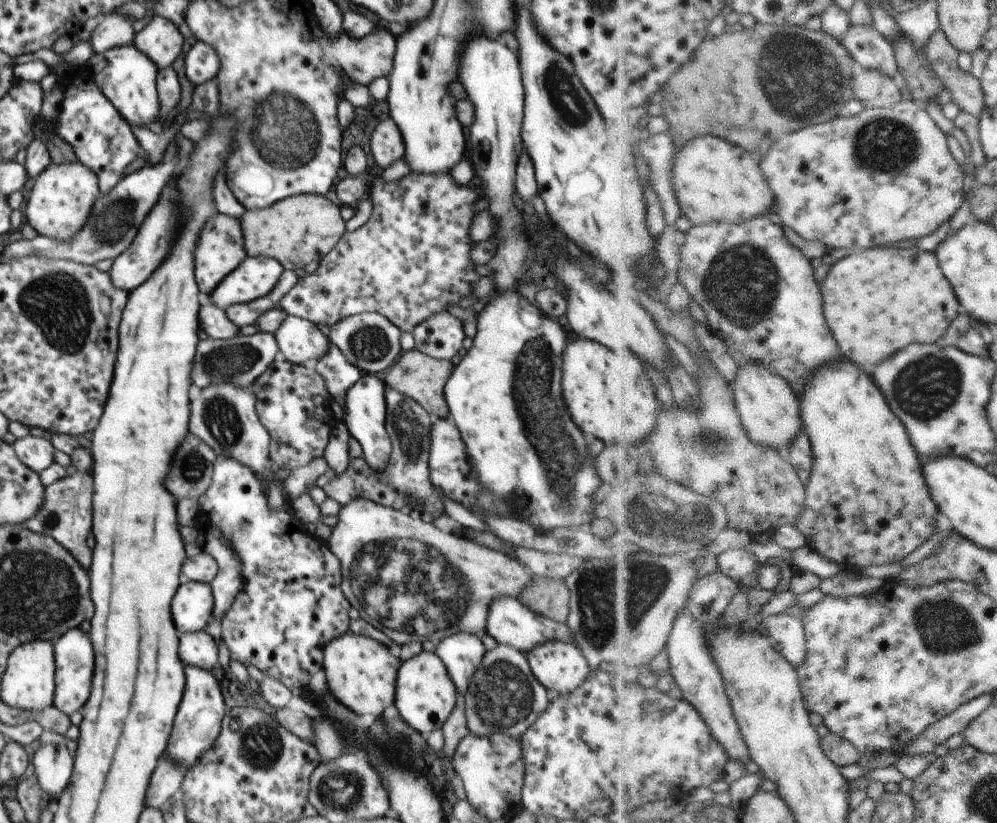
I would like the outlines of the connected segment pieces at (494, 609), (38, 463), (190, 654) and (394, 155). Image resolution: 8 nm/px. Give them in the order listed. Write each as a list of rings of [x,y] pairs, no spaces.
[[[511,597],[499,599],[491,605],[486,633],[492,636],[498,642],[498,645],[510,645],[511,648],[522,652],[524,655],[526,655],[526,652],[530,652],[530,650],[536,649],[539,645],[549,641],[572,644],[575,642],[573,633],[566,624],[560,624],[557,621],[538,615],[523,606],[518,599]]]
[[[28,434],[25,438],[17,439],[13,448],[17,458],[25,467],[38,474],[55,463],[56,450],[51,442],[44,438],[37,438]]]
[[[204,631],[180,636],[180,662],[184,666],[196,666],[210,671],[218,665],[218,643]]]
[[[391,117],[376,126],[370,139],[374,161],[381,169],[386,169],[396,160],[405,159],[402,134]]]

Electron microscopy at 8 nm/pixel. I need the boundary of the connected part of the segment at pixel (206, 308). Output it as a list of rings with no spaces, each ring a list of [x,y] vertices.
[[[199,294],[200,311],[199,327],[212,339],[232,339],[240,335],[239,327],[233,324],[224,310],[217,308],[209,300],[209,296]]]

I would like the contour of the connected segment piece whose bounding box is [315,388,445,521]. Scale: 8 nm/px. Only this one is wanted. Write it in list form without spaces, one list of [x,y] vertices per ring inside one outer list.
[[[385,388],[385,398],[385,428],[392,446],[386,468],[376,471],[363,457],[351,458],[343,474],[338,475],[328,468],[315,481],[316,486],[324,490],[327,498],[334,499],[342,507],[355,499],[364,498],[392,509],[411,511],[426,520],[434,521],[445,514],[444,502],[429,480],[429,451],[434,418],[416,400],[396,390]]]

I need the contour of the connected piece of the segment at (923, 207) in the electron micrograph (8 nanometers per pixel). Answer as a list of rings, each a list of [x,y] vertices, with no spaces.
[[[903,98],[895,108],[868,107],[865,112],[855,118],[840,117],[823,124],[808,126],[799,132],[792,132],[788,136],[784,136],[782,140],[778,140],[770,148],[766,158],[762,158],[762,162],[764,173],[771,181],[772,189],[775,190],[779,200],[776,212],[785,225],[794,228],[805,240],[822,240],[831,250],[846,248],[851,252],[860,252],[877,247],[892,247],[893,244],[898,244],[902,240],[919,241],[921,238],[938,232],[946,222],[952,222],[956,218],[956,214],[960,212],[960,208],[966,204],[966,197],[969,194],[966,192],[966,172],[962,170],[963,164],[954,158],[950,144],[948,144],[947,134],[944,134],[944,130],[936,124],[936,120],[928,114],[921,104],[914,99],[908,100],[908,98]]]

